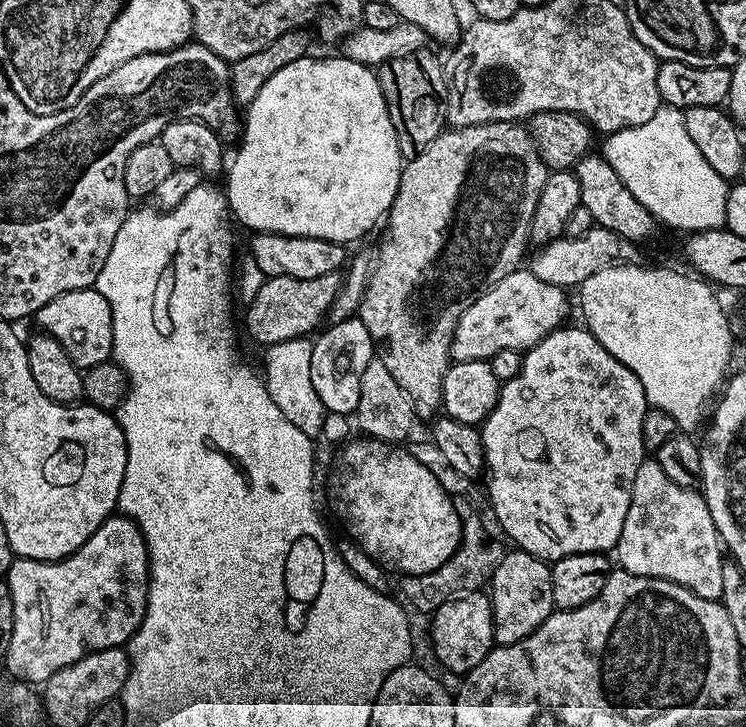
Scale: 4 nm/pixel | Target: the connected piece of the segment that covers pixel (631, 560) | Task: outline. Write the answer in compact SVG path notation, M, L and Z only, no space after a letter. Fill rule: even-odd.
M645 458L638 466L638 474L634 474L630 510L626 510L626 522L622 522L622 534L616 543L614 556L618 564L620 559L619 567L623 571L678 582L698 594L698 598L719 600L722 594L722 566L726 556L703 495L697 489L683 488L678 486L678 482L670 482L655 459Z

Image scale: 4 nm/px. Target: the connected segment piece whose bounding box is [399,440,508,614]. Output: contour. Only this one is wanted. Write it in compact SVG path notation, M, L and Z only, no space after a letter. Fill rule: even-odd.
M431 440L425 442L416 442L409 445L409 452L412 457L417 458L419 462L426 466L436 478L439 485L452 497L454 510L458 511L459 518L462 521L463 534L460 537L458 550L442 564L436 571L428 575L403 576L399 579L400 590L403 596L420 612L431 614L436 611L438 606L442 606L457 595L469 591L477 591L492 579L492 574L501 560L504 548L499 544L507 543L507 536L502 524L498 522L497 515L494 514L492 504L485 500L475 487L475 481L459 474L450 462L446 461L442 450L439 450ZM460 494L464 494L470 499L471 504L466 504L460 500ZM482 507L482 513L474 514L478 508ZM484 583L484 585L482 585Z

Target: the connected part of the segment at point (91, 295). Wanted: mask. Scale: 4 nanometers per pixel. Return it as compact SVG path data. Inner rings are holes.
M95 286L82 290L70 290L66 294L58 294L58 298L50 298L42 310L34 317L39 331L46 332L58 342L62 342L62 350L70 354L77 368L87 370L102 362L112 360L112 315L106 298Z

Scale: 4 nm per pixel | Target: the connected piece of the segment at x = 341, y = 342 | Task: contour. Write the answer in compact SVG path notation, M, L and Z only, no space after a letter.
M358 318L329 323L312 340L310 382L314 382L314 394L322 398L325 413L337 412L346 417L355 413L358 398L362 394L362 374L373 358L370 330L366 330L366 326Z

